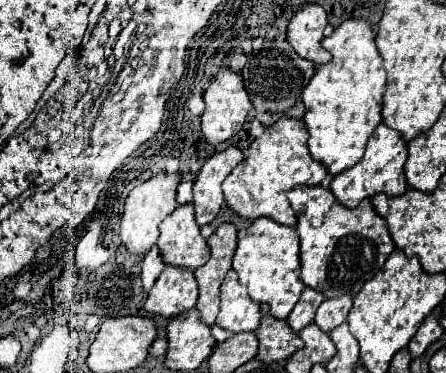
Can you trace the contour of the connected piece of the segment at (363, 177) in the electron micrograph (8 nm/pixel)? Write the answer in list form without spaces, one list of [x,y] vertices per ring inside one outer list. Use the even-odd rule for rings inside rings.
[[[381,122],[375,128],[375,132],[371,134],[363,158],[353,168],[347,168],[345,172],[333,176],[329,188],[335,194],[335,198],[347,208],[355,208],[363,198],[371,198],[379,192],[399,196],[407,190],[407,180],[405,180],[405,172],[403,172],[405,162],[407,162],[407,142],[401,138],[401,134],[397,130],[393,130]]]

